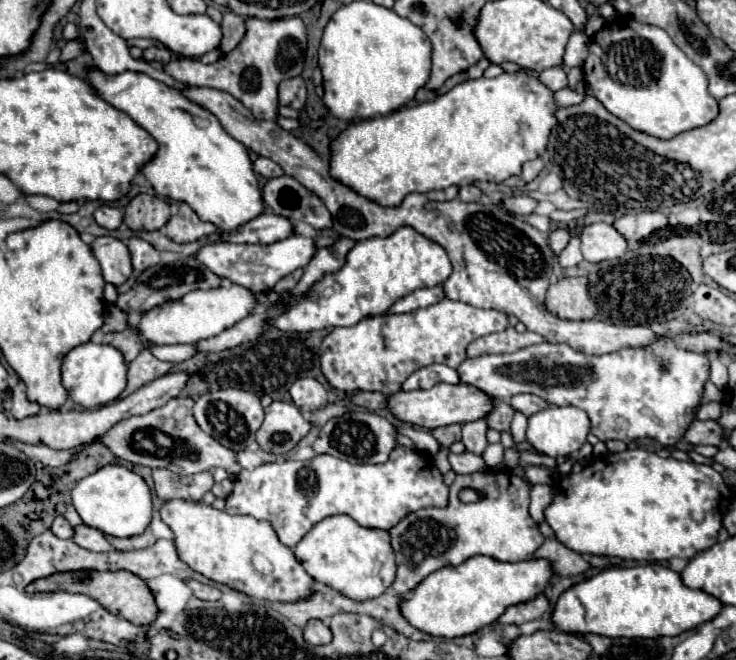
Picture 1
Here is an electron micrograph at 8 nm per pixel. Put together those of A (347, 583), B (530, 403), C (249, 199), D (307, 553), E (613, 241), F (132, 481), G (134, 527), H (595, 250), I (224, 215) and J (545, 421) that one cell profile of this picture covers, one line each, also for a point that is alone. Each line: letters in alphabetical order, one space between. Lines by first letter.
A D
B
C I
E H
F G
J

